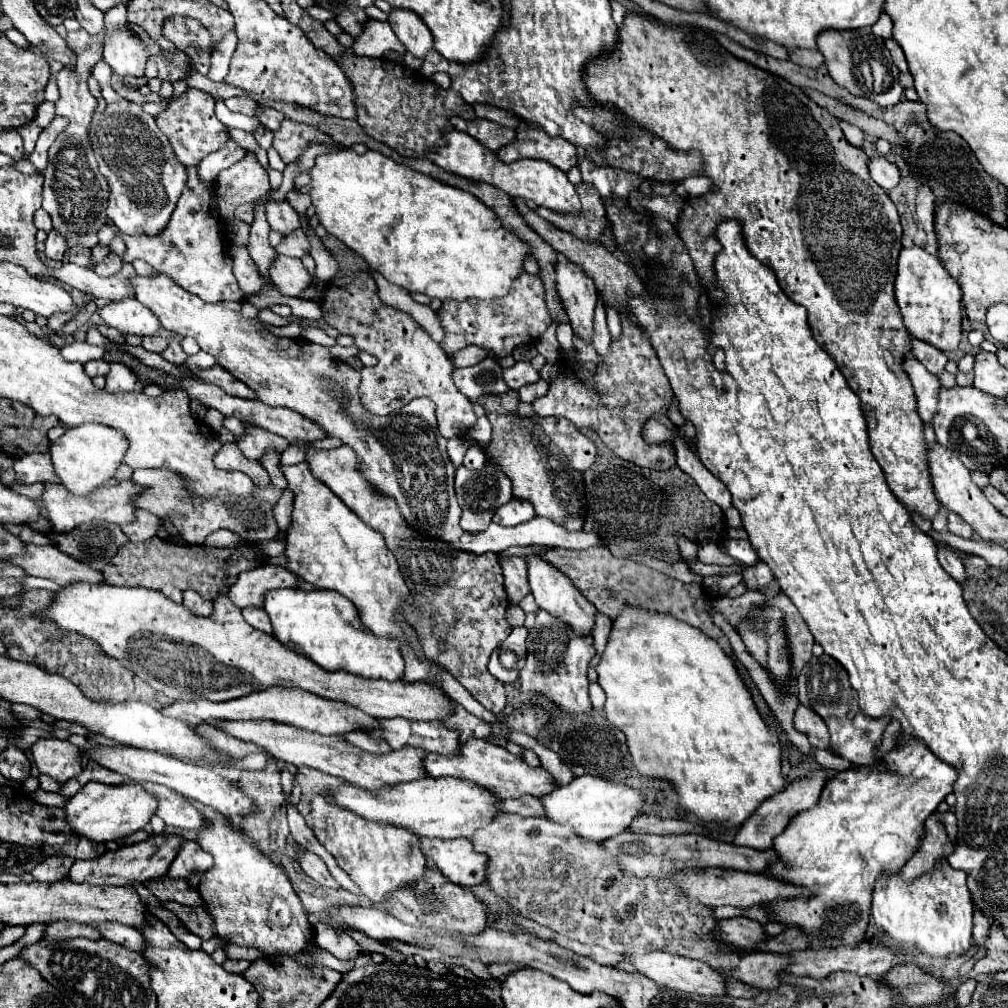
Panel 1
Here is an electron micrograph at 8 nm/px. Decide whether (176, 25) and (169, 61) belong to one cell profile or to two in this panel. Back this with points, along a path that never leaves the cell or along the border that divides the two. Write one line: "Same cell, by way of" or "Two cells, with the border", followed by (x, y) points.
Two cells, with the border (178, 49), (181, 50), (181, 52), (185, 52), (185, 54), (187, 54), (187, 58), (189, 58), (189, 70)

